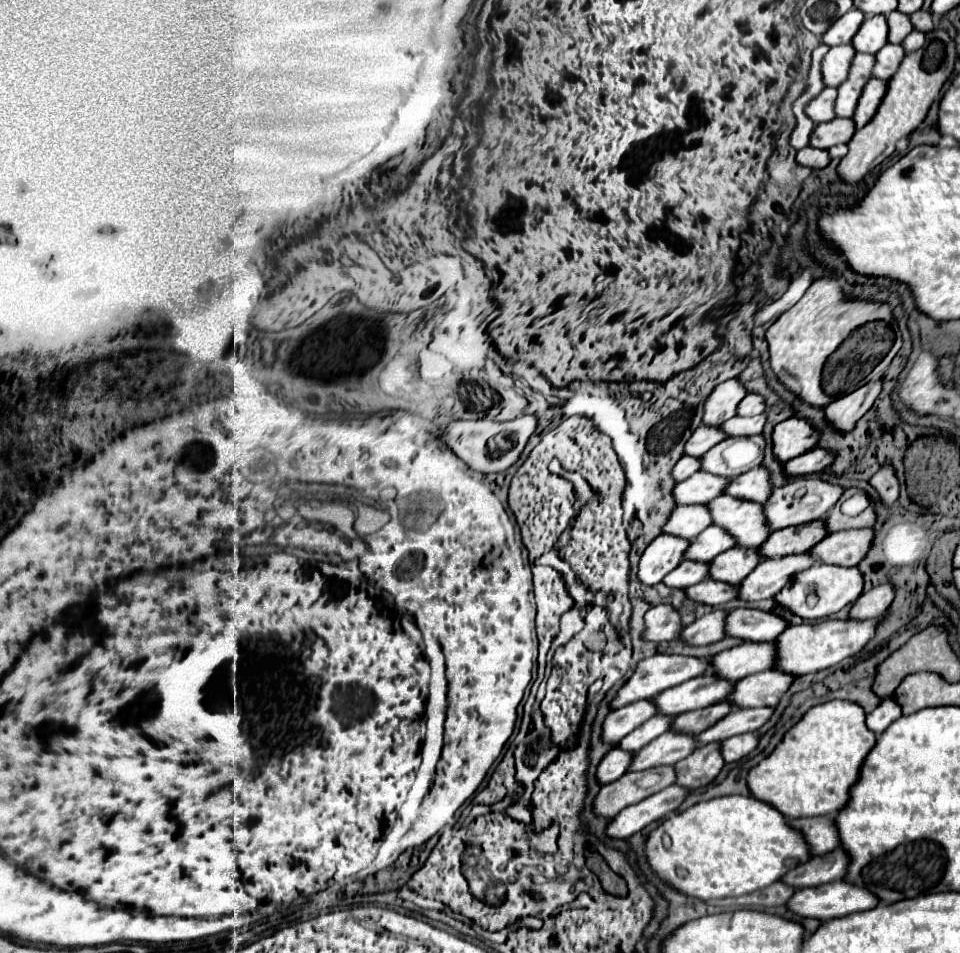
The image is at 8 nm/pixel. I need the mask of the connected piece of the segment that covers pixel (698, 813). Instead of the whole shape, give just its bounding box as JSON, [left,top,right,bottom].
[646,795,812,901]

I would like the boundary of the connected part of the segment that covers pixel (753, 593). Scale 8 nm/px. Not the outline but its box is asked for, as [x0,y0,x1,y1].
[740,555,816,601]

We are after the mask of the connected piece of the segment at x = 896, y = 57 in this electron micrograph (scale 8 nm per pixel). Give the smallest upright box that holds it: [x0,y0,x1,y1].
[874,45,904,79]

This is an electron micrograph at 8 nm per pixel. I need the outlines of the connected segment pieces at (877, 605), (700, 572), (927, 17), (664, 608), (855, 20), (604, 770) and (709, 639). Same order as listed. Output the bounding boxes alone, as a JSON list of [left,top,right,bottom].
[[850,583,896,619],[664,561,708,587],[910,11,934,33],[644,603,686,641],[822,11,864,45],[596,747,632,785],[682,609,728,645]]

